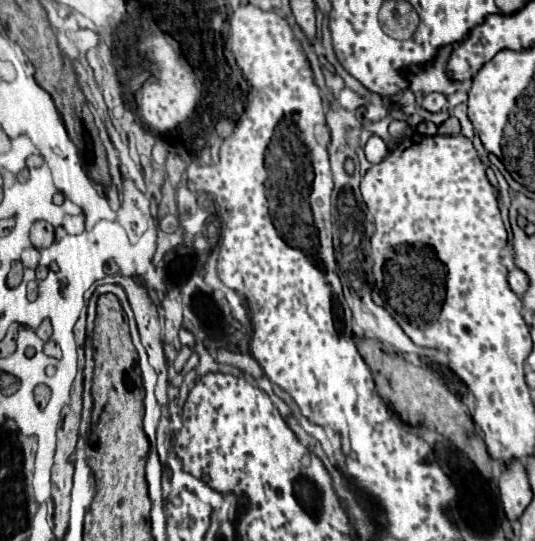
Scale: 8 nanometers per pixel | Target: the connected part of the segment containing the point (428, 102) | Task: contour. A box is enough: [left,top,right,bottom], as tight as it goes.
[421,92,447,112]

